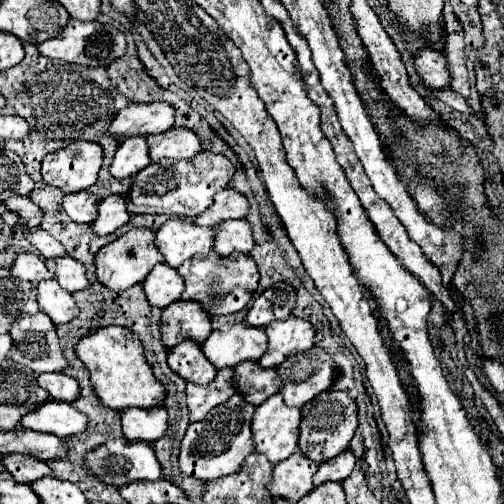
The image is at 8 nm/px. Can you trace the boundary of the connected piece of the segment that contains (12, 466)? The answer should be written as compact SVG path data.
M5 455L5 469L15 477L19 483L35 483L45 475L53 475L51 467L45 461L39 461L35 457L23 457L23 455Z

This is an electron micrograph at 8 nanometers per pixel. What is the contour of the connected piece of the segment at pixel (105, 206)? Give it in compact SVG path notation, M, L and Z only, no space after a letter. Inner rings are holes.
M109 195L99 201L99 215L93 221L95 235L109 235L115 233L121 225L131 219L127 211L125 195Z

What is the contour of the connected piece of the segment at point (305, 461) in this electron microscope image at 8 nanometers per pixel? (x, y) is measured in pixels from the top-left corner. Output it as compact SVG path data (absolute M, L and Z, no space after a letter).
M293 453L287 461L273 467L273 483L269 491L273 497L287 497L291 503L299 501L313 489L313 475L319 465L303 453Z

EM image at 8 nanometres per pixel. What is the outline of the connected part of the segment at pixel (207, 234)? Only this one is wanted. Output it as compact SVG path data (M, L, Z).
M173 217L157 231L155 245L165 255L165 263L179 267L185 259L207 255L213 249L215 231L211 227L199 227L191 219Z

